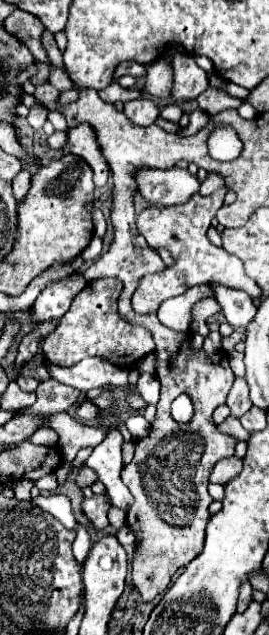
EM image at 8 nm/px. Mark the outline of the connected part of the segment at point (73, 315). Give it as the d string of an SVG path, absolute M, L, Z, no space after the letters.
M99 278L87 282L87 286L73 298L69 312L61 318L61 324L49 338L43 340L43 352L47 360L59 366L75 366L87 356L103 356L117 366L131 366L145 354L155 350L151 334L141 326L131 326L117 314L117 298L123 290L123 282L117 278Z

